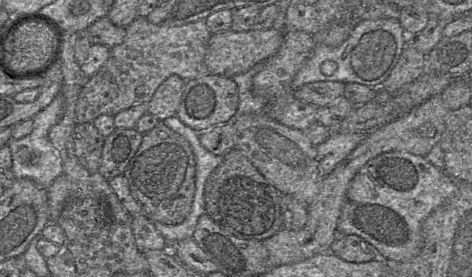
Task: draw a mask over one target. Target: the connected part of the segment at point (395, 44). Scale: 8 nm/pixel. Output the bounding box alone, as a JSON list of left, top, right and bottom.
[292,18,409,91]

